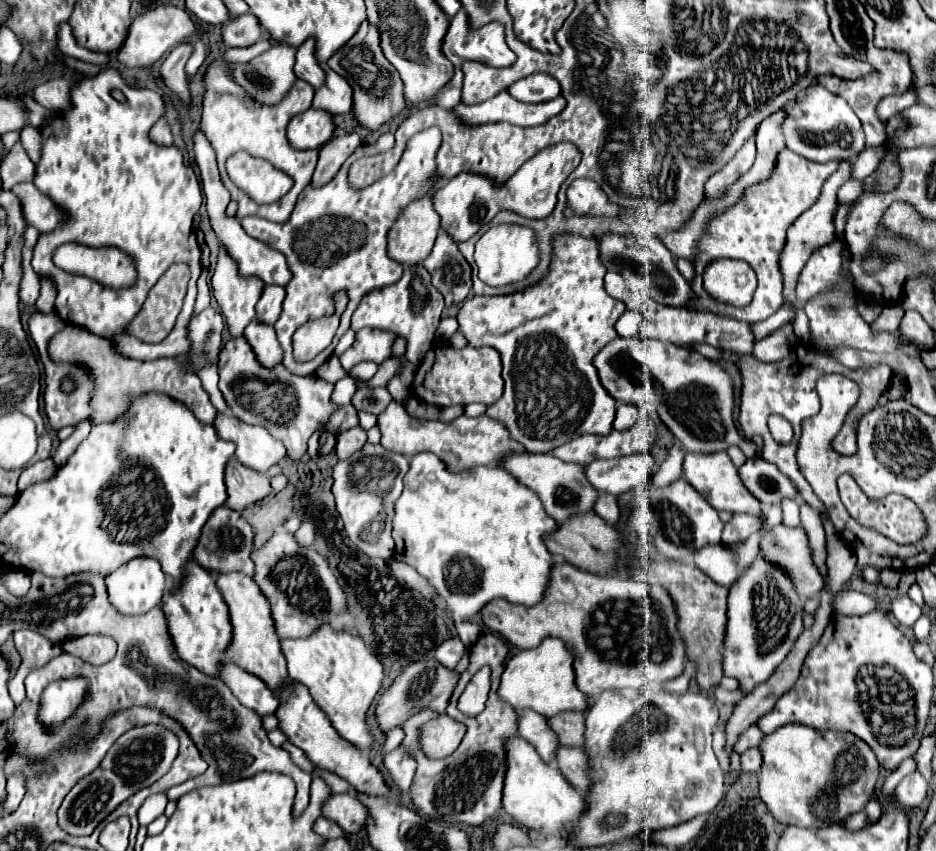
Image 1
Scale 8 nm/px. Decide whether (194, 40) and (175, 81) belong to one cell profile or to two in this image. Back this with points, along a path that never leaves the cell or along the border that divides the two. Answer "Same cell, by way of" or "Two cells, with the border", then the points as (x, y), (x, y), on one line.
Two cells, with the border (169, 53), (177, 45), (191, 45), (192, 53), (184, 68), (185, 73), (188, 75), (189, 79)

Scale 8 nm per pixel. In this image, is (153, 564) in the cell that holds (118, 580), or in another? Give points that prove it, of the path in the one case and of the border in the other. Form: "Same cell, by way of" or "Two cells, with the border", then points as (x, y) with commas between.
Same cell, by way of (136, 577)

